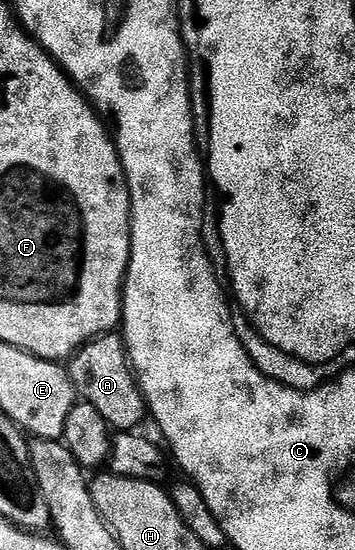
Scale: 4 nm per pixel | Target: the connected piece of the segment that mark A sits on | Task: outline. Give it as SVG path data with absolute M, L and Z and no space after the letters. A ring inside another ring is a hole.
M116 332L94 337L81 346L68 358L67 372L78 398L95 407L95 411L103 415L109 424L110 430L137 431L142 428L141 420L146 420L147 417L145 397L133 376L124 340Z

